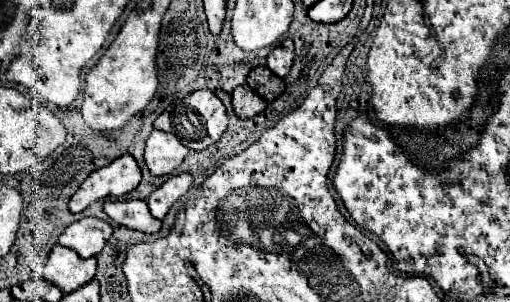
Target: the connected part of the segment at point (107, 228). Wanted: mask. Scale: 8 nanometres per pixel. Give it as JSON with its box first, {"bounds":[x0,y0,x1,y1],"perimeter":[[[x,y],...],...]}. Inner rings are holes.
{"bounds":[59,217,111,259],"perimeter":[[[85,217],[81,221],[71,223],[59,237],[59,245],[69,247],[77,251],[81,259],[89,259],[101,253],[105,243],[111,239],[111,225],[95,219],[95,217]]]}

